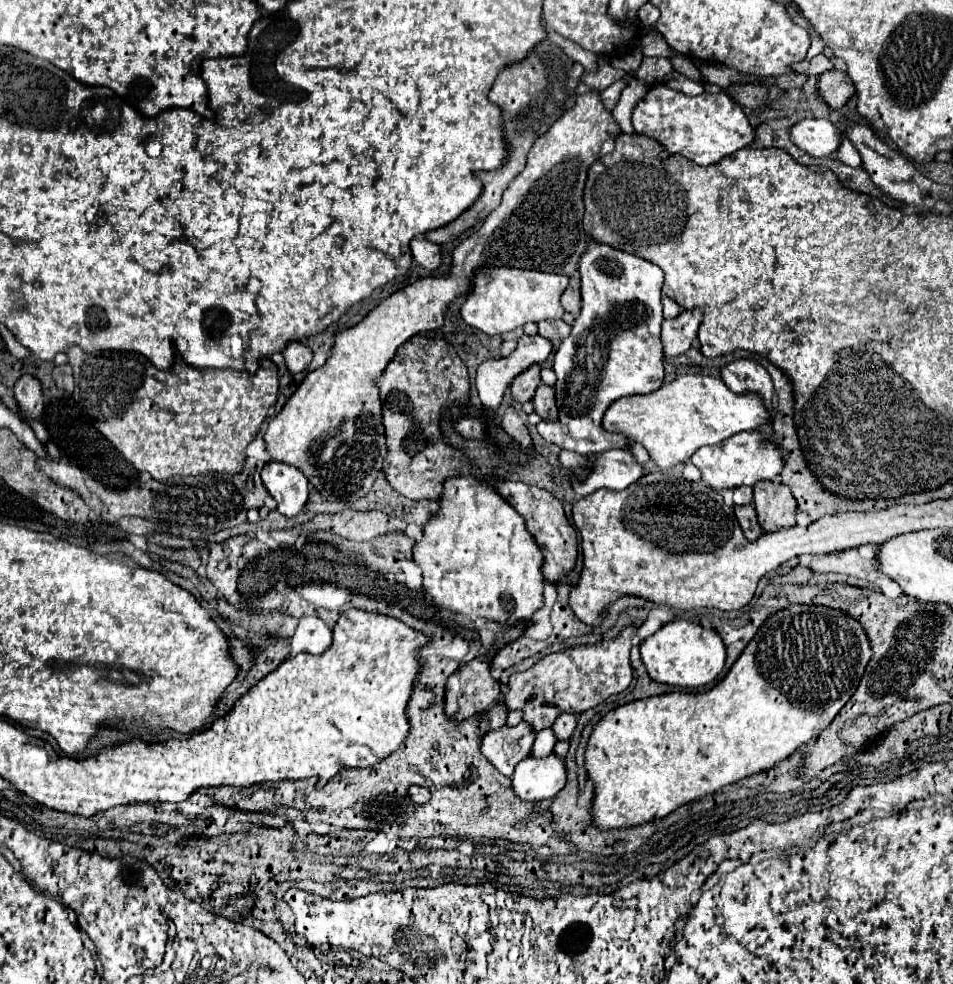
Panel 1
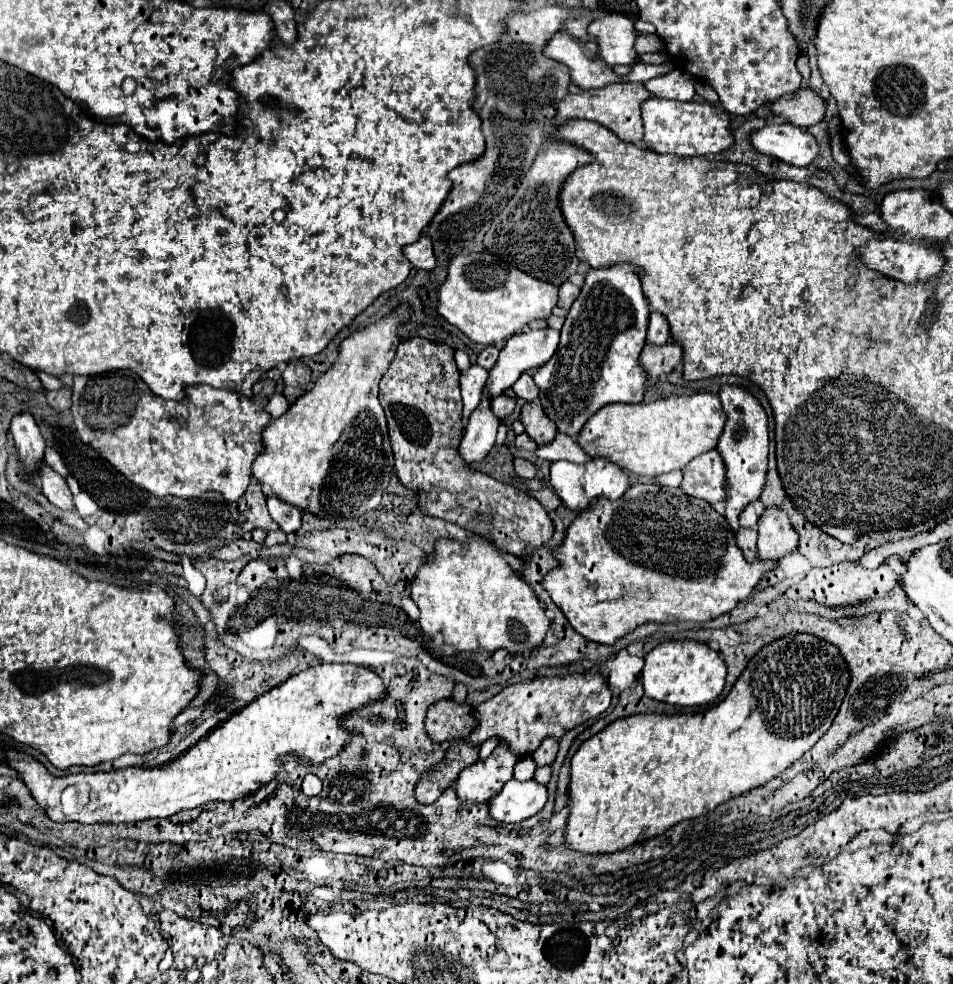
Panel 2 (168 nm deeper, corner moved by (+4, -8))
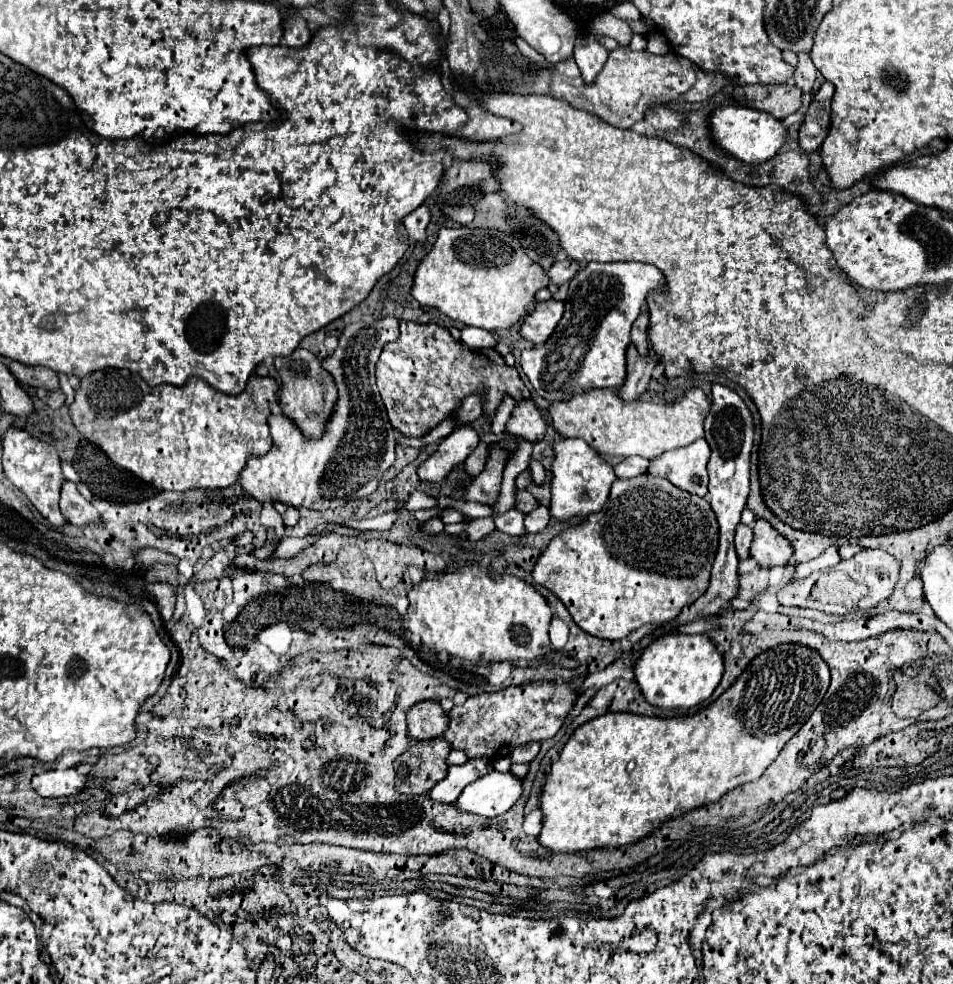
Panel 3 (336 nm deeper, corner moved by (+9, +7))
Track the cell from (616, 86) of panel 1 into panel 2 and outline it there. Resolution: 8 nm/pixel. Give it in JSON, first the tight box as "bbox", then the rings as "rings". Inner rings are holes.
{"bbox":[643,70,695,102],"rings":[[[673,70],[667,72],[665,76],[657,76],[649,82],[643,84],[651,94],[657,98],[671,98],[671,100],[681,100],[689,102],[695,96],[695,78],[693,74],[685,70]]]}

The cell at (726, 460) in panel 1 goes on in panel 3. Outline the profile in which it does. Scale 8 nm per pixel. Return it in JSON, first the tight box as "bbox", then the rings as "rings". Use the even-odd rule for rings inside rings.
{"bbox":[648,439,710,497],"rings":[[[698,439],[686,447],[662,453],[660,457],[652,459],[648,473],[668,479],[678,489],[704,497],[708,493],[708,459],[710,447],[704,439]]]}

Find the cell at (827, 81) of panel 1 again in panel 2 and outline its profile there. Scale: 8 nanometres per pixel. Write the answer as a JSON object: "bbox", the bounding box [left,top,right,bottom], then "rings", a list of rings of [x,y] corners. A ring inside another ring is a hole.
{"bbox":[771,88,827,128],"rings":[[[801,88],[775,100],[771,104],[771,110],[779,118],[785,118],[799,128],[809,128],[823,120],[827,106],[819,92],[813,92],[813,88]]]}

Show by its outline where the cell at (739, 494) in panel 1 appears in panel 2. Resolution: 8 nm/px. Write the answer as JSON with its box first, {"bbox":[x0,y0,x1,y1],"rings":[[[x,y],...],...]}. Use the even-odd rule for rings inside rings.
{"bbox":[739,504,757,528],"rings":[[[749,504],[749,508],[745,508],[745,512],[741,512],[739,524],[741,526],[751,526],[751,528],[757,526],[757,512],[755,512],[755,508],[751,504]]]}

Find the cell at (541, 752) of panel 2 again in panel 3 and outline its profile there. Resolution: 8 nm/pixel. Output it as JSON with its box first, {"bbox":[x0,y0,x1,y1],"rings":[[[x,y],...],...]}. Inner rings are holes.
{"bbox":[510,743,540,763],"rings":[[[540,743],[520,745],[520,747],[516,747],[516,749],[510,753],[510,759],[512,759],[512,763],[530,763],[530,761],[536,757],[538,749],[540,749]]]}

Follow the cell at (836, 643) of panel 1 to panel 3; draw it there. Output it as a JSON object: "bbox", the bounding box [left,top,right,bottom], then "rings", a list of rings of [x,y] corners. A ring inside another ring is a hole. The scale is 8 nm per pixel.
{"bbox":[538,645,830,853],"rings":[[[780,645],[776,649],[760,653],[748,665],[748,669],[740,675],[740,679],[732,685],[732,689],[722,693],[712,705],[708,705],[704,711],[700,711],[696,715],[658,719],[658,717],[644,717],[644,715],[630,715],[630,713],[608,713],[608,715],[600,715],[600,717],[580,725],[572,733],[572,737],[568,739],[564,749],[560,751],[558,761],[554,761],[550,771],[546,773],[546,783],[544,783],[542,793],[540,793],[540,811],[542,811],[542,831],[538,835],[540,845],[546,847],[548,851],[554,851],[554,853],[576,853],[576,851],[590,851],[590,849],[598,849],[598,847],[632,845],[632,843],[640,841],[642,837],[648,837],[654,831],[658,831],[668,819],[676,819],[676,817],[686,815],[692,809],[716,803],[728,791],[732,791],[744,783],[760,779],[762,773],[766,771],[766,767],[778,757],[782,747],[788,743],[788,739],[798,733],[798,729],[808,721],[812,711],[820,705],[828,685],[830,685],[830,669],[816,651],[812,651],[804,645]]]}

